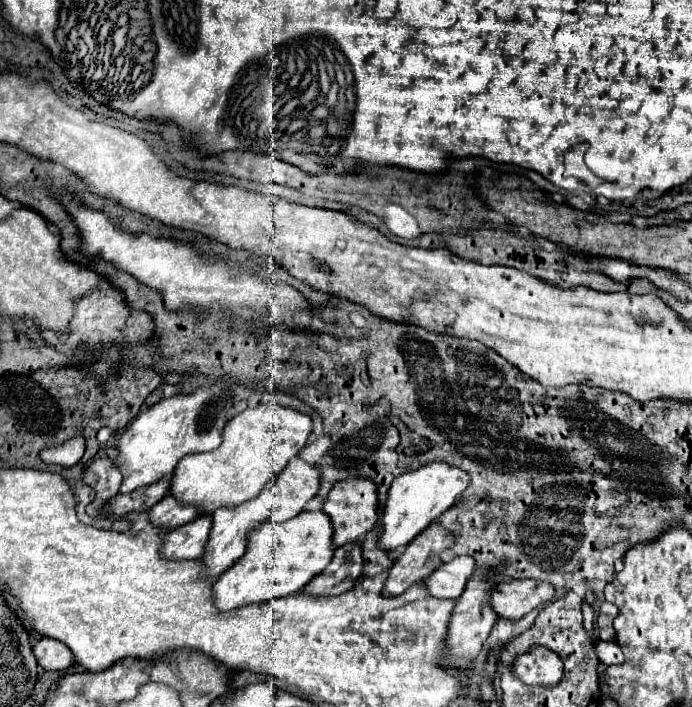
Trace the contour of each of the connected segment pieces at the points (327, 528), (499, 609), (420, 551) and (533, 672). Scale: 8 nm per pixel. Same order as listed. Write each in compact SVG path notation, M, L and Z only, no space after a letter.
M321 510L301 512L287 522L267 522L249 536L247 552L213 582L213 604L223 610L235 610L247 604L261 604L285 598L309 584L333 558L333 528Z
M501 580L491 590L491 608L499 618L519 620L553 598L553 586L537 580Z
M433 524L417 536L417 542L409 542L409 546L397 556L393 562L385 586L381 590L383 596L399 596L409 586L425 580L439 564L439 554L453 544L453 534L443 526Z
M533 648L531 652L517 656L513 672L527 686L555 686L555 682L561 680L563 666L561 658L551 650Z

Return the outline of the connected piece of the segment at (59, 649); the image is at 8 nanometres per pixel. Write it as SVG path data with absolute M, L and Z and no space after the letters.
M39 638L33 646L33 654L45 670L65 670L73 664L73 652L55 638Z

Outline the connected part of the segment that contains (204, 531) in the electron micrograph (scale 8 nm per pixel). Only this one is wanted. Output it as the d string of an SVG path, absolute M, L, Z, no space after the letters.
M201 514L181 528L169 530L161 546L161 556L169 560L197 560L201 558L211 532L211 516Z

